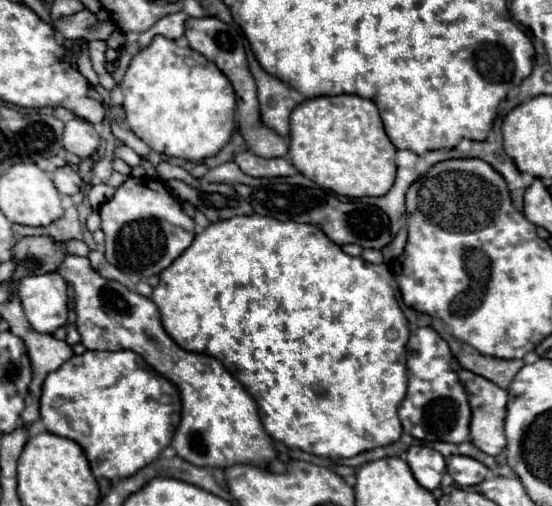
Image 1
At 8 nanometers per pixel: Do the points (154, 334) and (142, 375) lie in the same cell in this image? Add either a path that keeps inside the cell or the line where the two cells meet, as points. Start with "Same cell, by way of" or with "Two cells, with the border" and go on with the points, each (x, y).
Two cells, with the border (121, 350), (136, 352), (136, 354), (142, 356), (145, 363), (148, 363), (154, 370), (157, 370), (164, 378), (170, 381)

